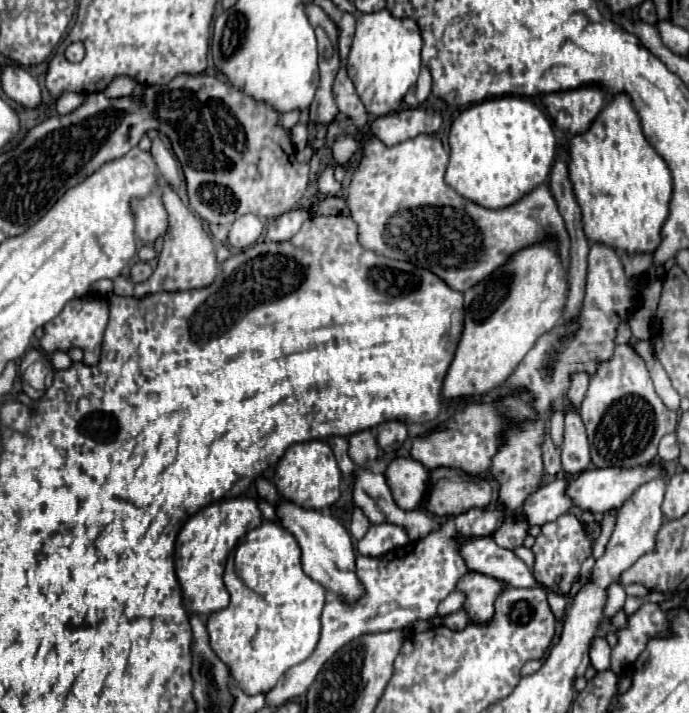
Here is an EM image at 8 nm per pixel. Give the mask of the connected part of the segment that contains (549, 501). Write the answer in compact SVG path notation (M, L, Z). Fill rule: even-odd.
M553 480L543 484L529 500L525 502L523 514L529 518L529 524L547 524L557 520L561 514L567 514L573 506L571 498L567 496L569 482L567 480Z

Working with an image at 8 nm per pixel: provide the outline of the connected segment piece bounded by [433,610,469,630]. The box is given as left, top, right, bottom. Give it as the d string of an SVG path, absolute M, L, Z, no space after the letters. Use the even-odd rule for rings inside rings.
M459 610L459 612L455 612L455 614L449 614L449 616L445 616L443 620L441 620L441 618L433 618L433 622L435 622L435 624L445 624L445 626L451 628L451 630L463 630L463 628L469 624L465 610Z

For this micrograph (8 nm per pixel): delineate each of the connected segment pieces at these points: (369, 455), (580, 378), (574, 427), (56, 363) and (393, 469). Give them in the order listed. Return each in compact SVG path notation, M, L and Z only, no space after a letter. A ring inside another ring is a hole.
M371 430L349 436L349 458L355 462L355 466L369 468L369 464L373 464L377 458L377 450L377 440Z
M581 372L581 374L575 374L575 376L573 376L571 388L569 388L569 392L567 392L567 400L569 400L569 404L571 404L573 408L577 408L577 406L583 402L585 392L587 392L587 384L589 384L587 374Z
M565 412L565 440L561 446L561 464L569 476L577 476L591 466L589 442L585 424L581 424L579 412Z
M56 351L52 355L52 364L56 370L66 370L71 367L72 361L68 354L62 351Z
M393 458L385 470L387 486L399 508L417 510L421 508L427 492L429 472L421 462L413 458Z

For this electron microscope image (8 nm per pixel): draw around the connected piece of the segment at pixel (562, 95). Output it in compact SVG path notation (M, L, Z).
M587 84L575 90L547 94L543 98L543 104L557 128L577 134L589 128L605 100L607 96L601 86Z

